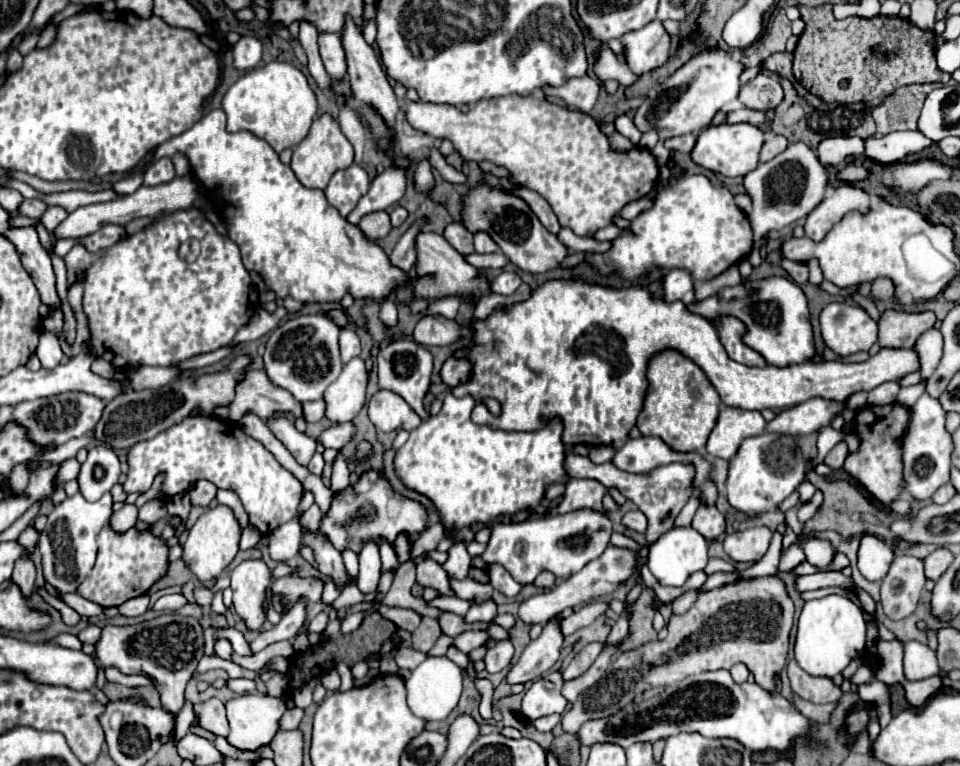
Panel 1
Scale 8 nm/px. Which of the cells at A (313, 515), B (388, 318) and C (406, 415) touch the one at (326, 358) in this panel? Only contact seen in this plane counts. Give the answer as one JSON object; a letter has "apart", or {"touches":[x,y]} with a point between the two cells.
{"A":"apart","B":"apart","C":"apart"}

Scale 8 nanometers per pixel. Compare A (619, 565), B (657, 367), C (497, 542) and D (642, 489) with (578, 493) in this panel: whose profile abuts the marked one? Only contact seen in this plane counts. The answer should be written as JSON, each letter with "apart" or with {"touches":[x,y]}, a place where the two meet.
{"A":"apart","B":"apart","C":{"touches":[576,511]},"D":{"touches":[591,477]}}

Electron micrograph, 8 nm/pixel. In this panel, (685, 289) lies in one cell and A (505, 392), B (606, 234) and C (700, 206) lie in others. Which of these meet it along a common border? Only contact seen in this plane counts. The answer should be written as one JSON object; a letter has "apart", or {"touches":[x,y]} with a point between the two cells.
{"A":{"touches":[672,301]},"B":"apart","C":{"touches":[685,271]}}

